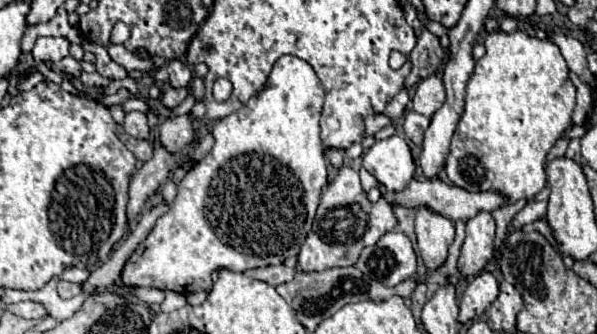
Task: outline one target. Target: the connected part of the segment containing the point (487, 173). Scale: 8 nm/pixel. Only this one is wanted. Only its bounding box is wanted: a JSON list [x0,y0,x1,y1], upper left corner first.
[446,30,576,204]

